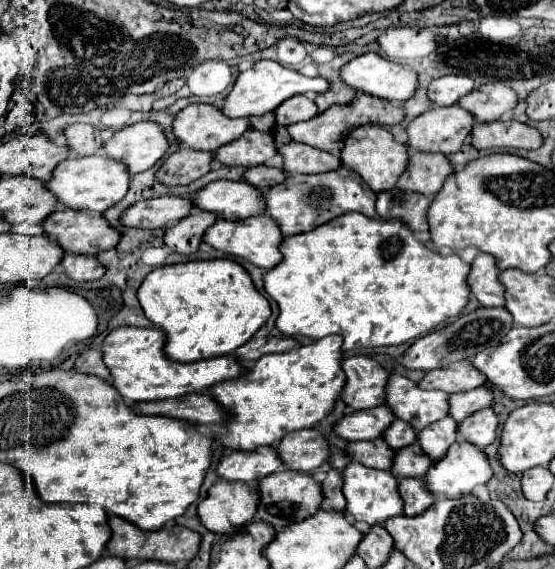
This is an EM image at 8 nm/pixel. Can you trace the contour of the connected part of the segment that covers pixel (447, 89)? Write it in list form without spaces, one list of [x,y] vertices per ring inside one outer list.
[[[441,76],[429,84],[427,98],[433,102],[433,106],[451,106],[461,96],[469,94],[473,86],[475,82],[467,76]]]

